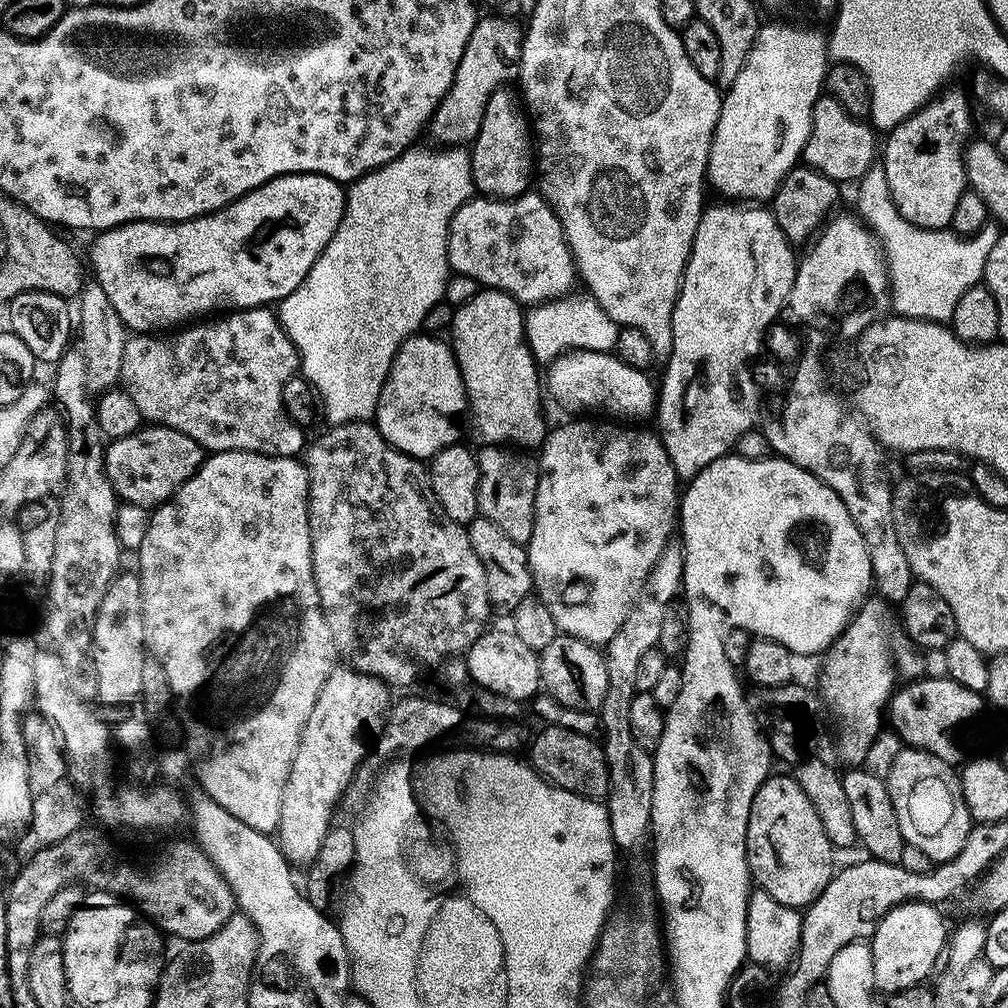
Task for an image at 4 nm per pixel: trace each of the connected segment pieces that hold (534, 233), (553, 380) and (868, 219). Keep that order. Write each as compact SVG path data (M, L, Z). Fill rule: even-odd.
M536 190L524 192L521 196L515 196L512 200L489 198L480 194L463 204L462 207L452 215L452 221L448 227L448 266L453 273L461 272L470 278L474 278L477 285L483 286L485 289L510 293L521 306L535 306L545 304L547 300L559 300L561 296L569 295L569 293L575 289L572 287L578 284L576 261L572 259L572 252L568 249L568 243L564 237L562 226L558 222L558 218L554 214L552 207L545 202L544 197Z
M569 351L552 360L544 382L555 402L572 412L568 414L616 414L615 417L628 422L644 422L651 415L653 417L658 408L658 388L650 377L648 372L628 366L612 352Z
M880 166L869 169L855 188L855 211L880 241L888 265L891 311L911 320L951 321L958 298L984 279L982 262L998 235L997 225L988 222L974 234L961 234L948 228L919 228L914 222L906 222L890 198L886 174Z

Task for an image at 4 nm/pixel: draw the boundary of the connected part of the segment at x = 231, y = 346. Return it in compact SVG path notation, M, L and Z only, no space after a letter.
M261 306L258 308L232 310L227 314L220 314L215 318L205 319L203 322L189 323L171 334L140 334L135 339L136 388L134 387L134 395L138 410L145 421L154 424L164 424L168 428L178 430L182 434L197 440L209 453L242 450L243 452L266 454L267 456L299 457L305 451L306 440L304 444L304 432L292 421L295 420L293 413L289 412L288 405L284 399L284 387L290 382L292 376L297 375L300 367L300 356L296 352L294 342L288 337L284 327L280 325L279 315L271 307Z

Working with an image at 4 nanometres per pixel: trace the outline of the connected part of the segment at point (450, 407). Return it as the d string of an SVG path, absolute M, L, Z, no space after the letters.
M432 334L411 336L398 350L394 362L388 371L384 389L380 395L380 405L376 407L374 423L384 438L400 452L406 452L418 460L435 458L446 446L457 443L460 436L460 415L469 411L468 391L464 388L464 379L460 367L456 364L456 355L451 347Z

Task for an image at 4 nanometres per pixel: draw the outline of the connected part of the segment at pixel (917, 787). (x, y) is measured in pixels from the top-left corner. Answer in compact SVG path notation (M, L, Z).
M922 748L901 749L886 771L890 802L894 802L894 814L898 814L898 830L902 830L905 844L918 846L934 862L952 860L962 850L974 823L964 801L957 769L952 769L945 757Z

